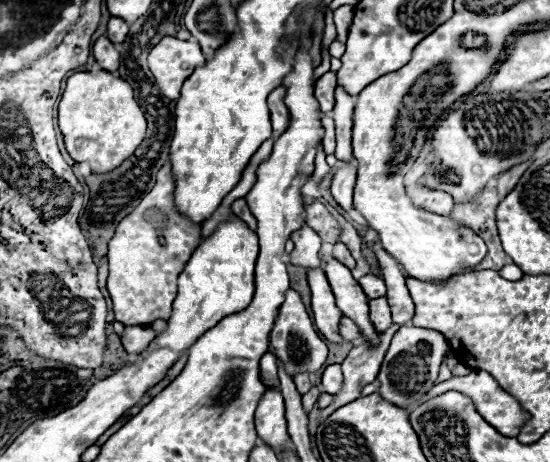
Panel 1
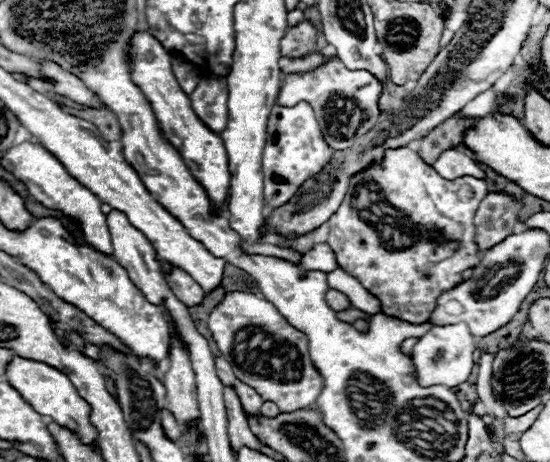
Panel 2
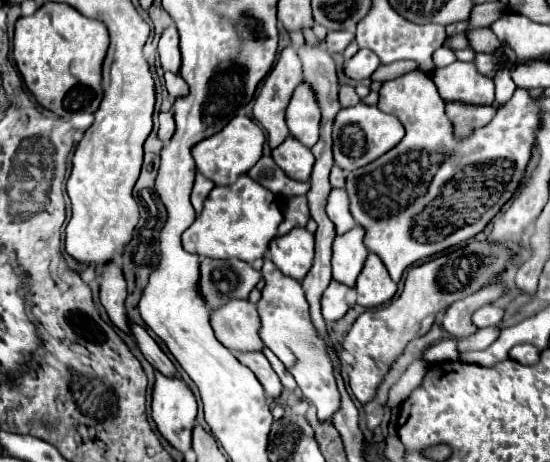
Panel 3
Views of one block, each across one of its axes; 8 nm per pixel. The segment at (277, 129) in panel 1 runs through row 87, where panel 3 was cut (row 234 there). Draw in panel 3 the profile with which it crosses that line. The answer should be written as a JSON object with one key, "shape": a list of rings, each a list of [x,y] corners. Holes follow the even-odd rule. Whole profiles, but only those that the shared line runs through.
{"shape":[[[286,198],[286,204],[282,206],[282,210],[284,210],[284,224],[280,226],[278,236],[290,232],[296,226],[306,226],[310,220],[306,198]]]}

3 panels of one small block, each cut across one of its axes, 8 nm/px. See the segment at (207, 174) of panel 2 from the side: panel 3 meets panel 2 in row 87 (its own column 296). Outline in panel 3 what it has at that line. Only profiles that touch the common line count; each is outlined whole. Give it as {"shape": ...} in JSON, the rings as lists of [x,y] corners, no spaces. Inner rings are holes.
{"shape":[[[288,136],[280,146],[272,150],[274,162],[296,180],[310,180],[312,166],[314,166],[314,154],[294,136]]]}

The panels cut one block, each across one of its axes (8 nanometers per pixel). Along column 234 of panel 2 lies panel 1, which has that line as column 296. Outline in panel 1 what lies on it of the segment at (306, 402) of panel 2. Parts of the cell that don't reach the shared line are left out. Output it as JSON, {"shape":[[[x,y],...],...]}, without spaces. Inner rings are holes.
{"shape":[[[288,290],[286,292],[286,302],[280,306],[278,318],[274,322],[272,334],[270,334],[270,348],[274,350],[274,354],[280,358],[280,362],[284,364],[288,376],[296,376],[296,374],[316,374],[324,368],[326,358],[328,358],[328,346],[324,344],[324,340],[318,336],[304,304],[302,298],[296,290]]]}

